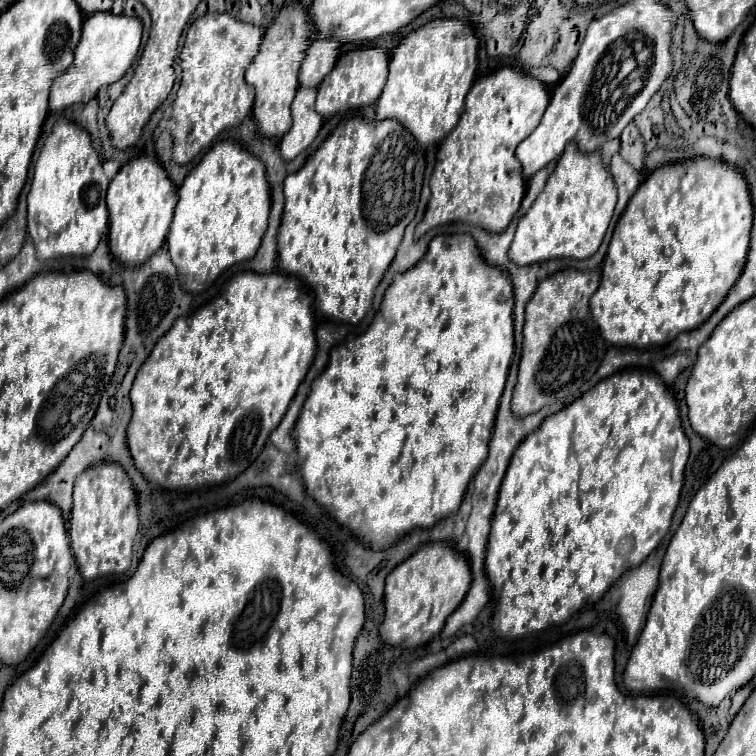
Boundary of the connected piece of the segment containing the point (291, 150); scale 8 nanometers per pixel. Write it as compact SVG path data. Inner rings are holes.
M300 88L292 102L292 128L284 134L280 142L280 156L284 160L294 160L304 152L318 136L322 126L322 116L314 110L316 88Z

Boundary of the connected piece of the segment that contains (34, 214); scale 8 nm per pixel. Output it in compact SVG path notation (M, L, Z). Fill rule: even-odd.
M68 120L56 122L52 134L46 138L42 152L38 156L34 168L34 180L28 194L28 234L36 246L36 254L40 260L60 258L60 256L90 256L98 246L102 234L108 228L108 212L106 212L106 190L108 178L102 170L102 162L92 148L88 132Z

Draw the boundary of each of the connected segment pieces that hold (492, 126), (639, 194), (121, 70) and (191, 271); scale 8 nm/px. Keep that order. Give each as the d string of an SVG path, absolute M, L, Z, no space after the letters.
M502 68L474 82L474 86L470 88L466 96L466 106L460 116L460 122L444 138L436 154L436 166L430 178L432 198L428 202L422 222L416 226L416 234L414 234L416 240L420 240L430 228L446 224L446 222L456 222L456 220L472 222L474 226L482 226L488 232L504 232L508 228L508 224L512 222L514 214L520 208L520 200L526 190L522 168L514 156L514 150L540 124L546 106L548 106L546 86L540 84L540 80L516 68Z
M700 156L656 168L640 184L618 220L604 258L600 288L590 298L590 314L600 336L616 348L648 348L670 344L680 332L704 324L744 270L750 228L750 190L732 164Z
M98 12L86 18L82 26L82 38L74 52L74 62L60 74L50 90L50 112L58 114L74 104L86 104L96 98L102 86L110 86L120 80L134 64L142 38L142 22L130 16L116 16L112 12Z
M234 140L216 142L184 178L168 232L168 252L186 292L206 290L226 268L252 259L268 226L270 188L264 164Z

